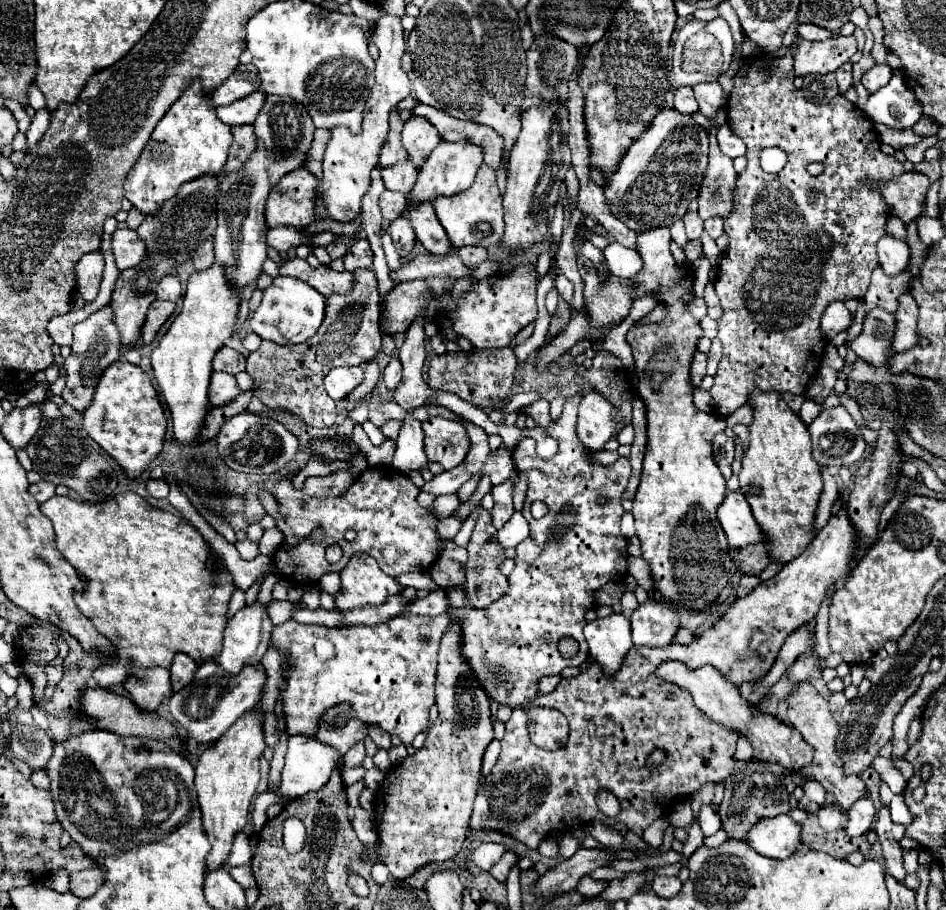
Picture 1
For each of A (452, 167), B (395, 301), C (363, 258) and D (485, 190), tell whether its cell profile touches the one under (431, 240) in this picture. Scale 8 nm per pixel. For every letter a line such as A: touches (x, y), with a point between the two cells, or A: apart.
A: touches (422, 202)
B: apart
C: apart
D: touches (440, 224)

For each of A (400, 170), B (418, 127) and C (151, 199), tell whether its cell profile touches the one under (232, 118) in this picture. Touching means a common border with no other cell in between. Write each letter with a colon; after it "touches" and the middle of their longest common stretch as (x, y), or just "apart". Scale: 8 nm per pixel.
A: apart
B: apart
C: touches (219, 118)

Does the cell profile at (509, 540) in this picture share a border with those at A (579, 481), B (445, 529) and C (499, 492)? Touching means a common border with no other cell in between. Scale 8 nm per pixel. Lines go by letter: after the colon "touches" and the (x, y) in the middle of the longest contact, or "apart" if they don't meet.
A: touches (528, 528)
B: apart
C: touches (507, 521)

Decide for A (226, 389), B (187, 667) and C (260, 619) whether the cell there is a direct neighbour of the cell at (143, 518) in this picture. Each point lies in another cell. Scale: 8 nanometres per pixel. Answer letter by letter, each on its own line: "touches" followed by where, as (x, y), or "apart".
A: apart
B: touches (185, 654)
C: touches (222, 639)

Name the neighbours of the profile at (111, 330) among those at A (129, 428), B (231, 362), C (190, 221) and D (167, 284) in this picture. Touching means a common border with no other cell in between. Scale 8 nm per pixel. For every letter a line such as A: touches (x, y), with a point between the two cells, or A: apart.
A: touches (98, 382)
B: apart
C: touches (116, 324)
D: apart

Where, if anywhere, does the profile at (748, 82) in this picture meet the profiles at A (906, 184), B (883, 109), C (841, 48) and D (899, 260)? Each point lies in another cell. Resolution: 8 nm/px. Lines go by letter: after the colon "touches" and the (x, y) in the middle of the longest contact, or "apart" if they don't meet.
A: touches (884, 200)
B: touches (867, 118)
C: touches (792, 66)
D: touches (876, 250)

